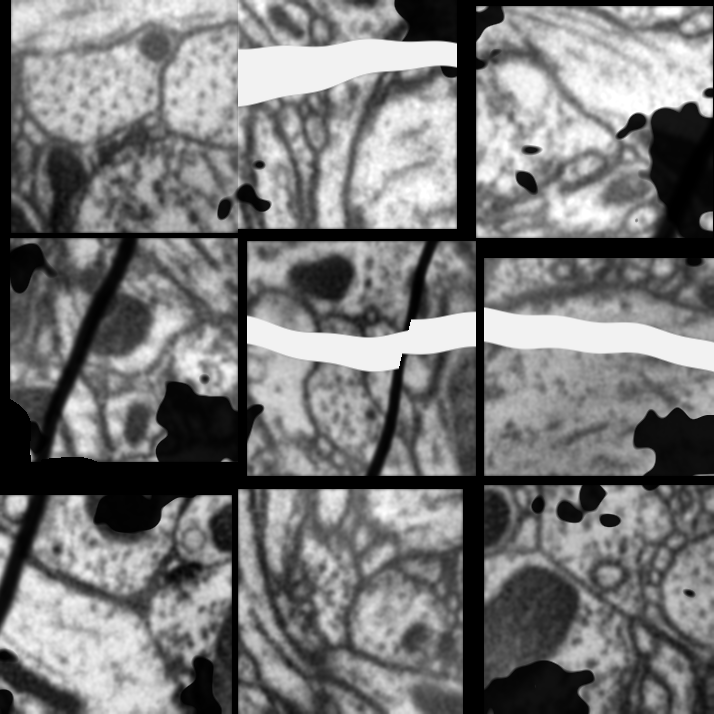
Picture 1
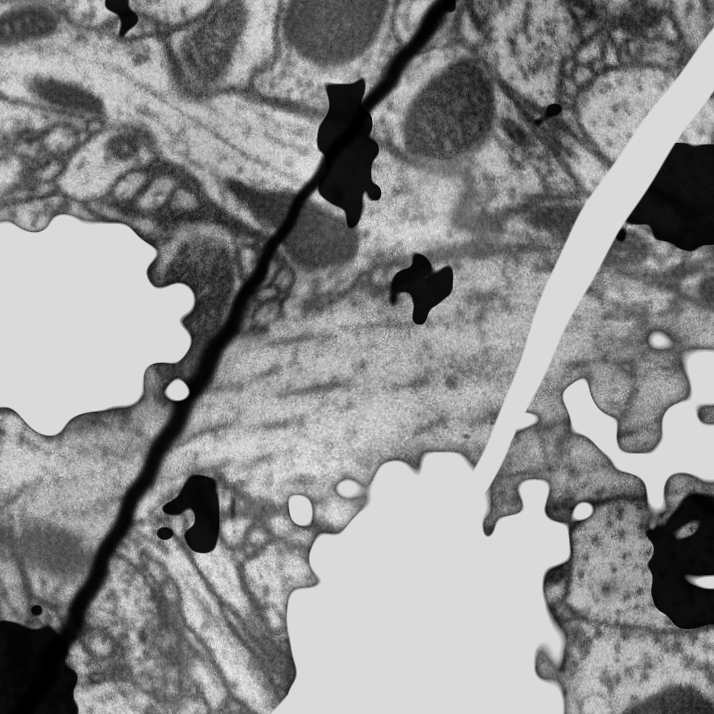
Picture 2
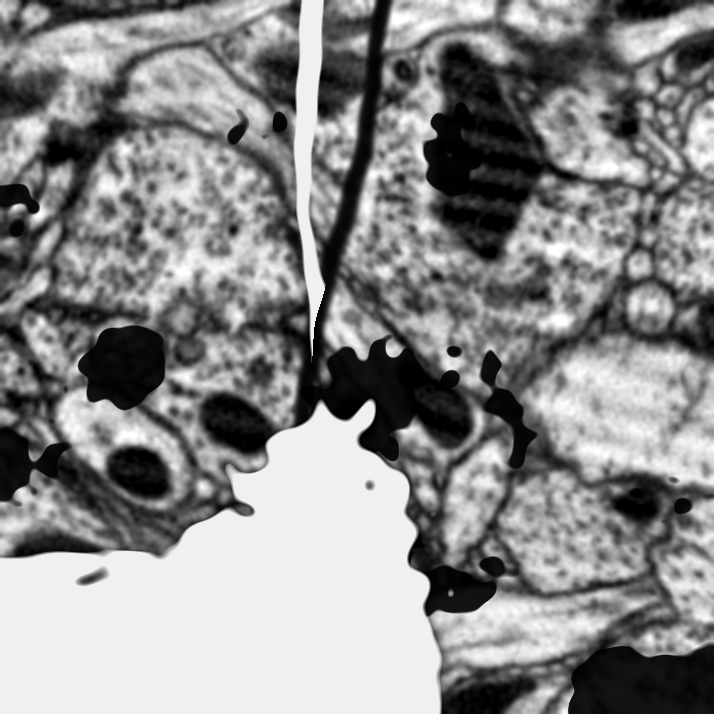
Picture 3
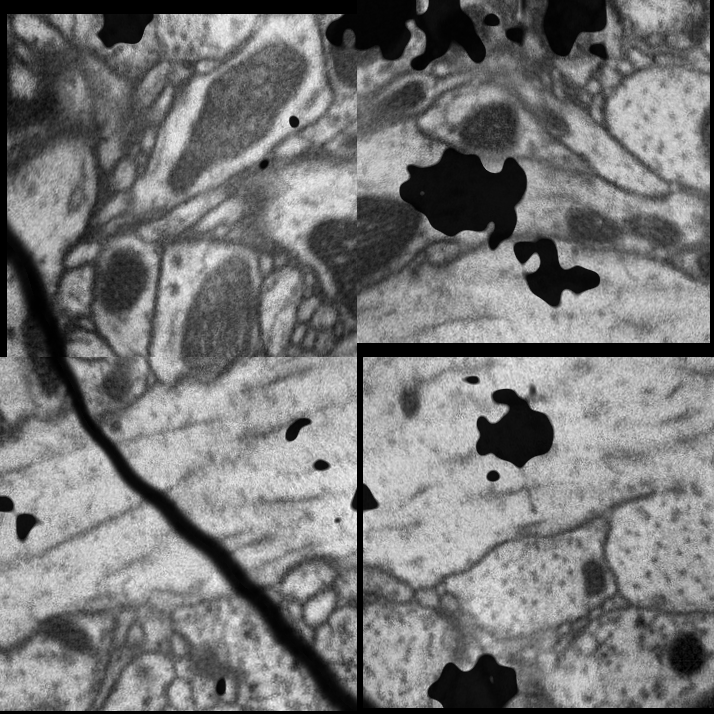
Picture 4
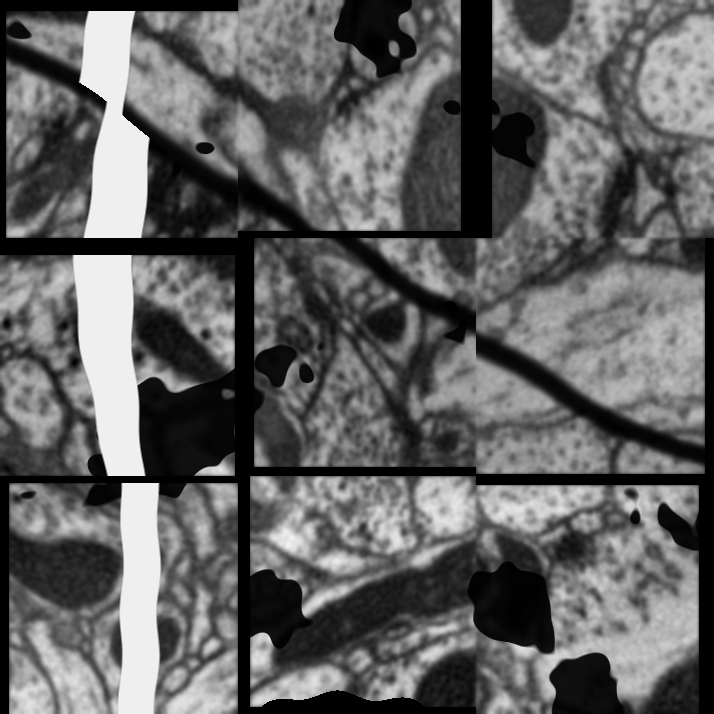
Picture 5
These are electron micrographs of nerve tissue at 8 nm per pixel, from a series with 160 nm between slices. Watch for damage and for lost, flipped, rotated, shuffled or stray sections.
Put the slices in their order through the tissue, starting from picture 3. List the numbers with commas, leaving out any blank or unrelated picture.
3, 5, 1, 2, 4

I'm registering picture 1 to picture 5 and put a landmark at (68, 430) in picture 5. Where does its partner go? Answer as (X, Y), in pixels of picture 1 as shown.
(409, 442)

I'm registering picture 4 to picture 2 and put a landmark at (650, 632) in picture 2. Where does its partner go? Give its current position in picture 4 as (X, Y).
(706, 609)

